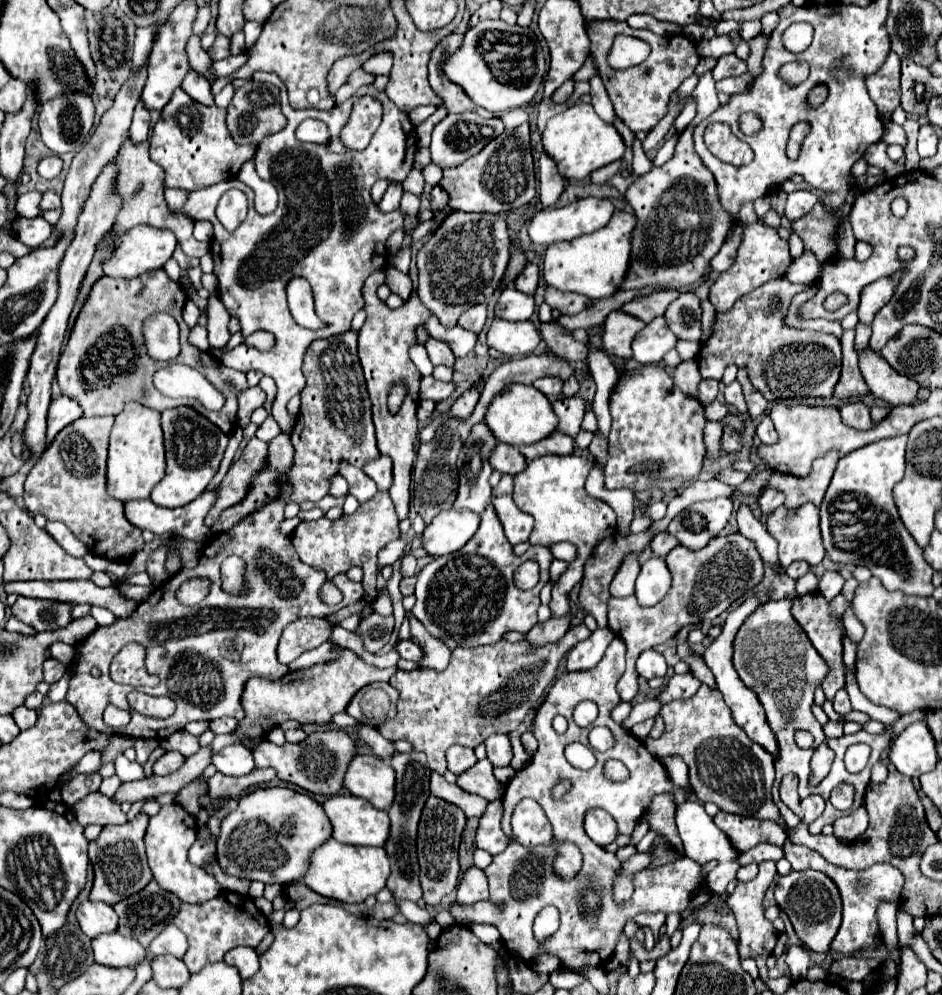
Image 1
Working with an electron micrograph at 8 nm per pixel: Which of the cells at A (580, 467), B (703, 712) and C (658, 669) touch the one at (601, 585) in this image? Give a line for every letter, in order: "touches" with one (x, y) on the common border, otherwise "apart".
A: touches (592, 554)
B: apart
C: apart

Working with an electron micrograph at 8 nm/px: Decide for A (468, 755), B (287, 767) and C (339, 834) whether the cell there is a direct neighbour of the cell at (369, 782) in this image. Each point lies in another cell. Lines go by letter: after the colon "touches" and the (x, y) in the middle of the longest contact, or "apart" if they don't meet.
A: apart
B: touches (347, 769)
C: touches (368, 801)

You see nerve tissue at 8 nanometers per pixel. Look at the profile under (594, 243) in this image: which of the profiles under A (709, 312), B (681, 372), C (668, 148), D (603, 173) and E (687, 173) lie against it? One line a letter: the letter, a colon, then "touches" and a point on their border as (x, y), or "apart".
A: apart
B: apart
C: apart
D: apart
E: touches (631, 249)

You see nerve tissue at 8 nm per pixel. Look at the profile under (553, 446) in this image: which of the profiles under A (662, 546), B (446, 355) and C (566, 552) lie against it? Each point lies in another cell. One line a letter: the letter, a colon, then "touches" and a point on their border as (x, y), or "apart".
A: apart
B: apart
C: apart

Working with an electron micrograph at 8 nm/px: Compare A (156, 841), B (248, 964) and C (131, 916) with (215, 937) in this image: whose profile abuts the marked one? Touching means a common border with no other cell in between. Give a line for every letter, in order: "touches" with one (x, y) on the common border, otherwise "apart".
A: touches (202, 903)
B: touches (235, 947)
C: touches (177, 913)

